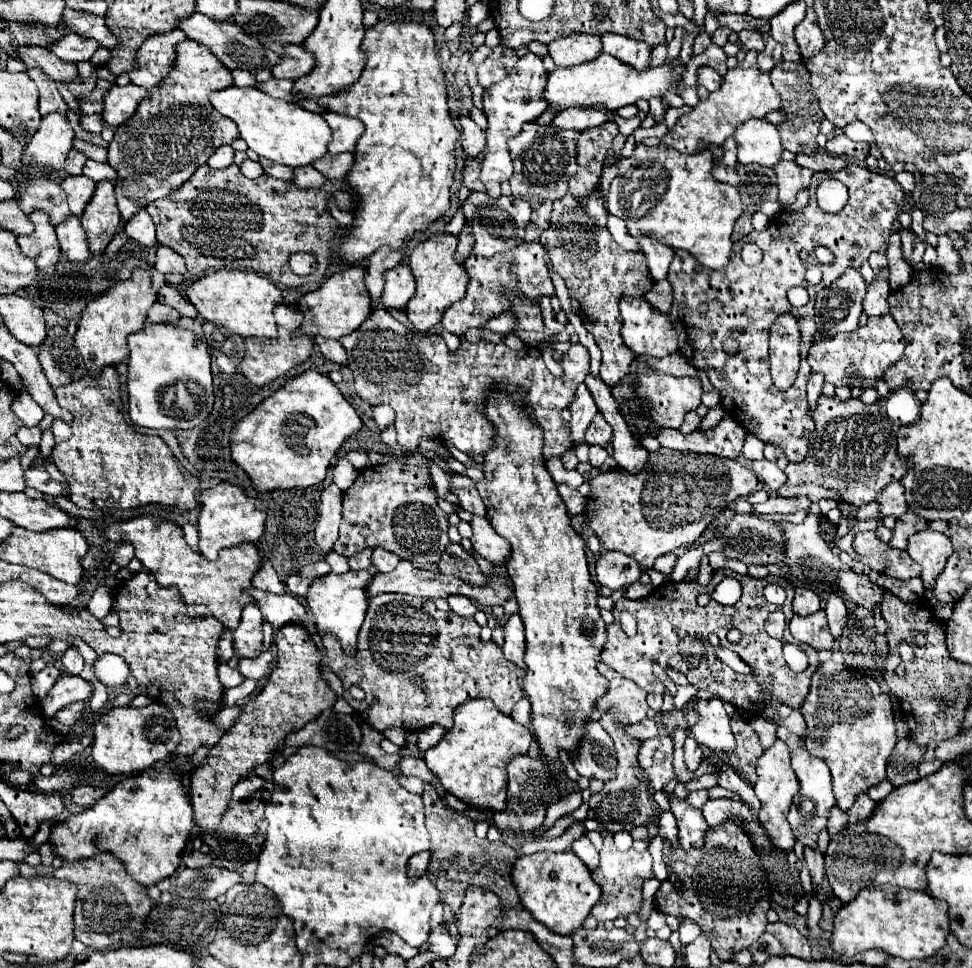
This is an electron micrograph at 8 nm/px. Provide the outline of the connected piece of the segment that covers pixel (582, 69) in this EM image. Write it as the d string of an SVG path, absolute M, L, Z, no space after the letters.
M601 53L597 61L589 61L585 65L575 65L575 67L555 67L547 75L547 85L545 85L545 101L547 109L563 111L569 107L603 107L609 111L617 111L619 107L633 105L639 99L651 99L667 93L671 85L675 85L675 77L681 75L683 67L679 61L675 63L675 69L661 65L657 69L645 69L645 71L635 71L615 57Z

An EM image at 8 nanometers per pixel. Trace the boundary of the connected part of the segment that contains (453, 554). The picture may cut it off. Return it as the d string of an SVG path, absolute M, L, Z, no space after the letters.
M449 543L449 549L445 549L445 553L441 553L437 569L445 575L455 575L455 577L471 581L475 585L483 585L483 579L485 579L477 561L459 543Z

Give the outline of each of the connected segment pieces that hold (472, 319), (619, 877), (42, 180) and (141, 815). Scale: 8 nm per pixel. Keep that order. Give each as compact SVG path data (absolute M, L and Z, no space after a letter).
M521 243L515 249L511 249L509 253L503 255L493 255L493 257L475 257L471 255L465 261L465 269L469 275L469 287L467 287L467 295L463 301L457 301L455 305L451 305L451 309L447 309L447 313L443 315L441 325L461 337L465 335L465 331L469 327L481 327L485 325L489 319L497 317L499 313L503 313L507 307L511 307L511 301L507 301L505 297L499 295L501 289L505 291L521 291L525 297L529 299L539 299L543 295L553 295L553 283L549 277L549 269L545 265L545 253L547 249L541 243Z
M585 821L584 823L587 831L599 831L605 839L605 845L601 849L601 863L597 869L591 871L595 883L601 885L603 893L601 893L601 899L599 903L591 909L591 915L597 919L597 921L613 921L617 919L619 915L627 917L629 913L639 913L639 907L641 907L641 885L645 879L653 877L653 869L651 869L651 855L649 851L619 851L613 843L613 833L609 833L598 821Z
M19 177L19 205L21 211L43 211L53 225L59 225L69 215L65 193L57 181L47 177Z
M173 757L137 777L117 783L93 807L73 813L65 823L51 829L49 843L55 855L65 861L79 861L97 853L113 853L121 859L125 871L145 887L171 877L181 863L181 851L195 825L193 809L189 809L189 793L181 785L181 773L187 767L191 767L189 759Z

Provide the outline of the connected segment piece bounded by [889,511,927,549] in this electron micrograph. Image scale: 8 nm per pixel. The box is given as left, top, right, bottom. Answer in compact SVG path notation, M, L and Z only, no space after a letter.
M907 511L905 515L901 515L901 517L897 519L897 525L895 525L895 529L893 529L893 537L891 537L889 545L893 545L895 549L905 549L907 539L909 539L913 533L923 531L923 529L927 529L927 523L921 521L921 519L919 519L917 515L913 515L911 511Z

